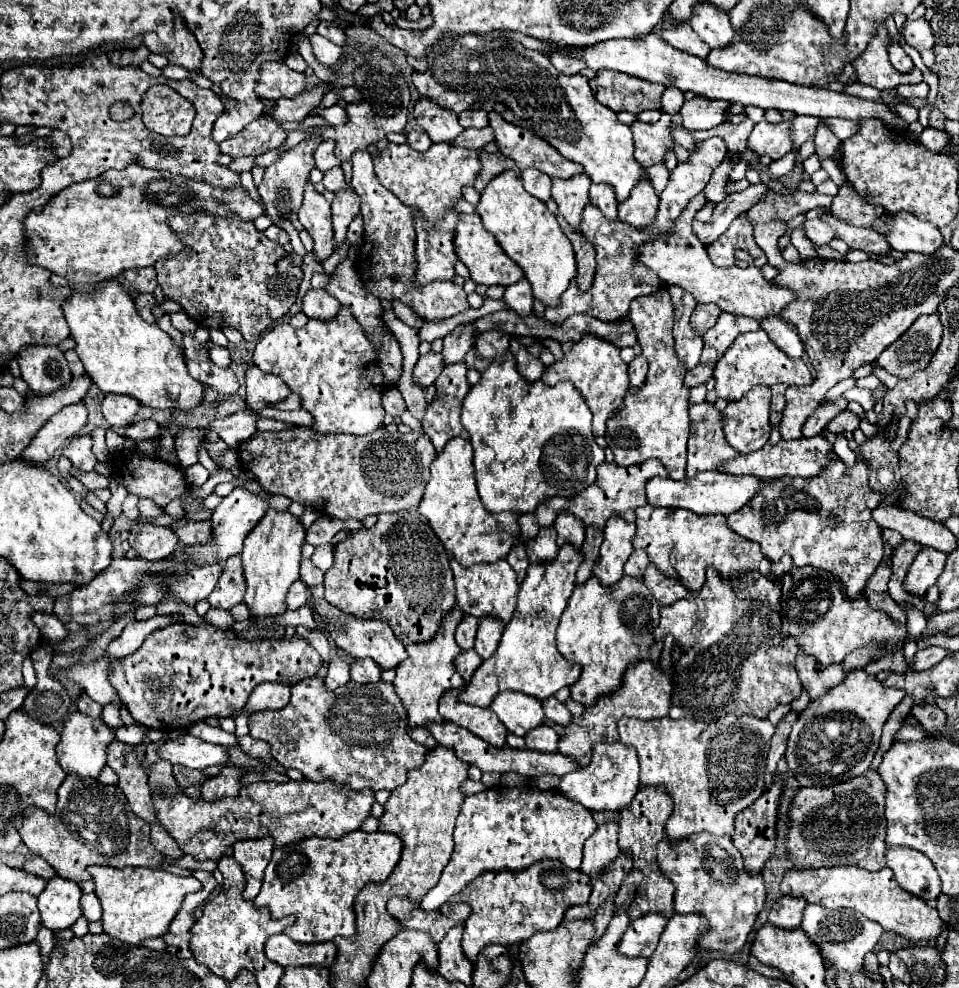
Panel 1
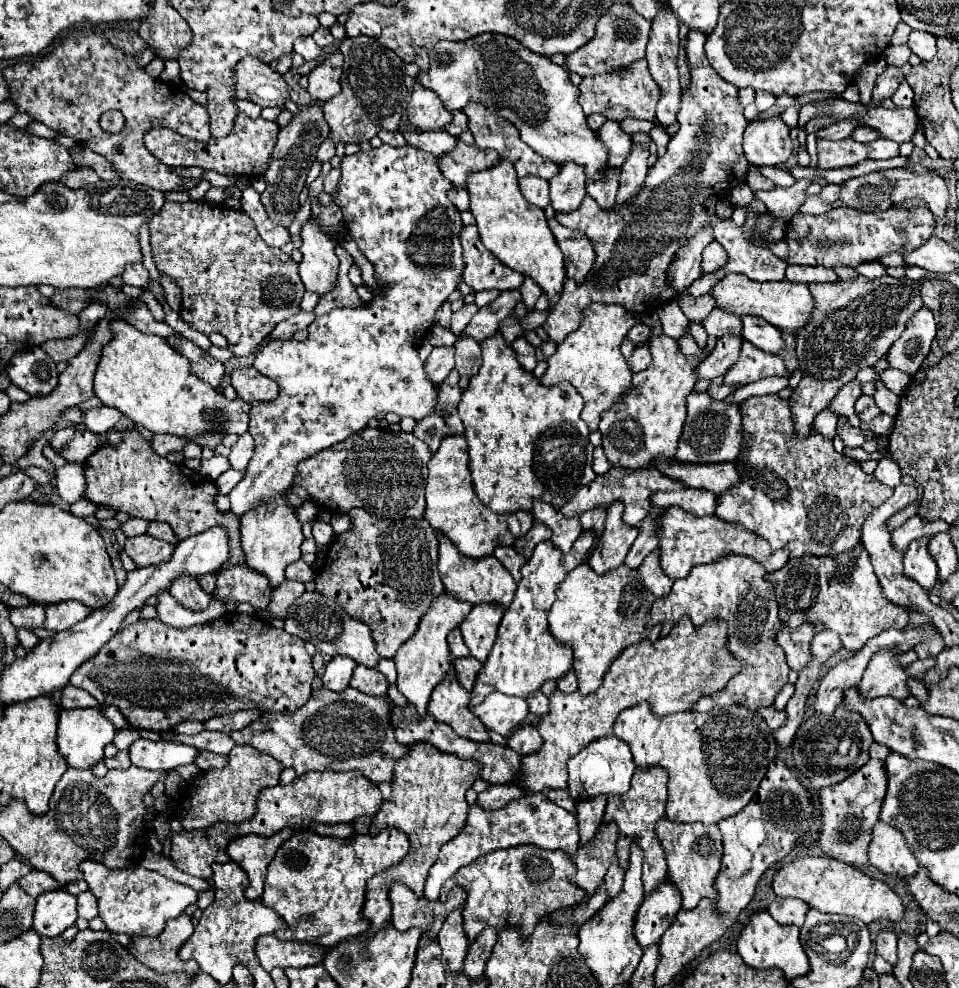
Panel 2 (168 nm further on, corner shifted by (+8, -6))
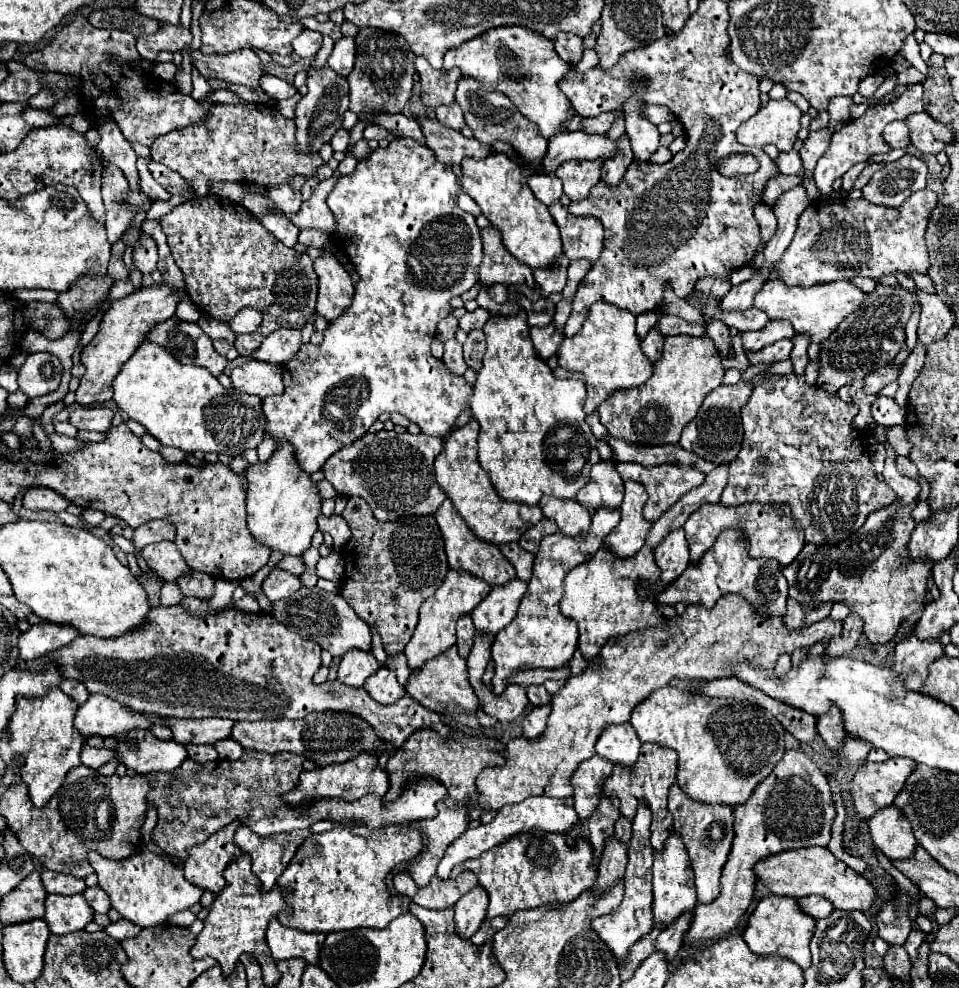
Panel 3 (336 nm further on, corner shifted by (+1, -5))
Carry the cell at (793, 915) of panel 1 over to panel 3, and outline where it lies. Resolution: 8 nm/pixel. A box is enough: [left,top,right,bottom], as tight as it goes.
[797,896,833,920]

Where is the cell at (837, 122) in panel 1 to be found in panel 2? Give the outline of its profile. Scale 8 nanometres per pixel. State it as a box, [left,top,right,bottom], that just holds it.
[852,127,880,143]

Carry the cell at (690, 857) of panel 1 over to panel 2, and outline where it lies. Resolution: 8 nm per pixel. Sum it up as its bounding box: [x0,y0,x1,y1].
[656,817,722,909]

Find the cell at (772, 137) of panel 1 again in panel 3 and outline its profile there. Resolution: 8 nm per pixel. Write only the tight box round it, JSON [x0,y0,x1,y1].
[737,98,801,152]

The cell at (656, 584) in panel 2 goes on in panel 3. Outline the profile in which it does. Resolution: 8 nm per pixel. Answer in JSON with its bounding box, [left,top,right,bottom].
[655,528,689,586]

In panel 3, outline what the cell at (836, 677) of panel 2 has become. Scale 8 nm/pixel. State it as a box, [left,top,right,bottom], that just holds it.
[817,704,845,752]

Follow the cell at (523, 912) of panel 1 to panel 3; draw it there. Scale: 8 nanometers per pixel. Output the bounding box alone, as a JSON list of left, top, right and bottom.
[451,834,597,920]

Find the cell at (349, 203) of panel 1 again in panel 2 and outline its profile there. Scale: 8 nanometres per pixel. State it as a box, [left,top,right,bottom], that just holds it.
[324,169,340,195]

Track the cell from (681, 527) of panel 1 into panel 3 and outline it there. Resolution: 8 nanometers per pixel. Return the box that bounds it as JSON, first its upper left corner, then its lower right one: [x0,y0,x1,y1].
[685,502,805,566]

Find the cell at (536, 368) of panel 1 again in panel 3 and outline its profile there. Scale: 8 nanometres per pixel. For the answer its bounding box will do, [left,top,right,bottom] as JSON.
[531,324,563,360]

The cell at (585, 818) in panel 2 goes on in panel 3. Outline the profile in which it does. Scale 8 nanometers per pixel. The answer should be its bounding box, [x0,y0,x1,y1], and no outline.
[573,756,611,820]

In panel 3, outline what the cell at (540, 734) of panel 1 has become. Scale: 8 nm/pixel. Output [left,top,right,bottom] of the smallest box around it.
[523,706,551,740]

